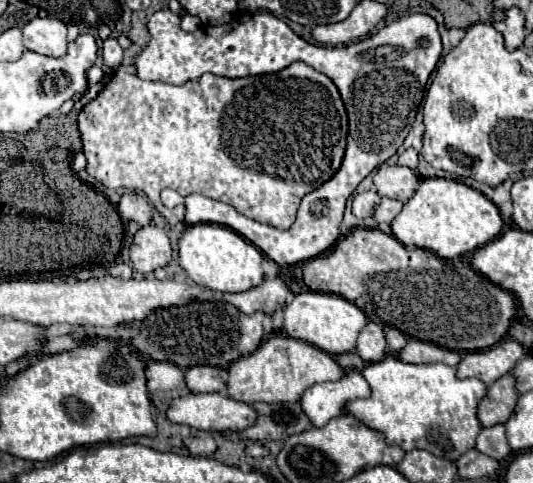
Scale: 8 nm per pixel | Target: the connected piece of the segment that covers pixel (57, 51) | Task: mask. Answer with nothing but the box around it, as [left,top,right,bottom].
[23,17,67,57]

